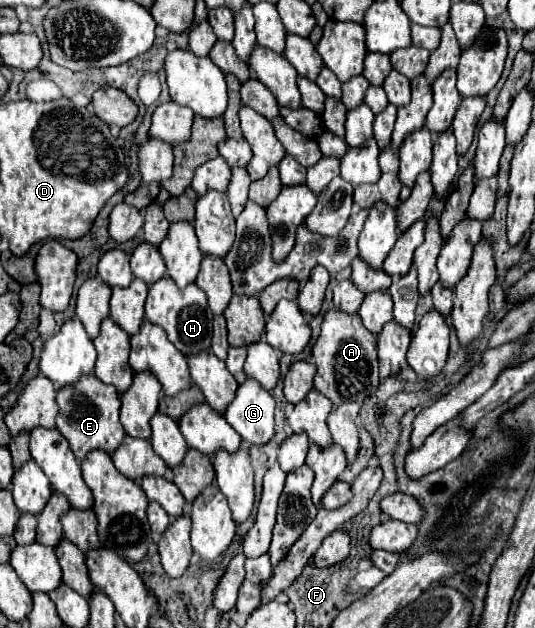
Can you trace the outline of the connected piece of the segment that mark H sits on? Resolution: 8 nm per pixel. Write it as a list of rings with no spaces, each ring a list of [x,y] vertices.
[[[161,278],[149,288],[149,296],[145,302],[145,318],[157,326],[161,326],[173,346],[185,354],[199,354],[205,350],[211,350],[211,340],[213,340],[213,314],[209,310],[207,298],[203,290],[197,288],[197,284],[187,286],[185,290],[179,290],[171,278]]]

